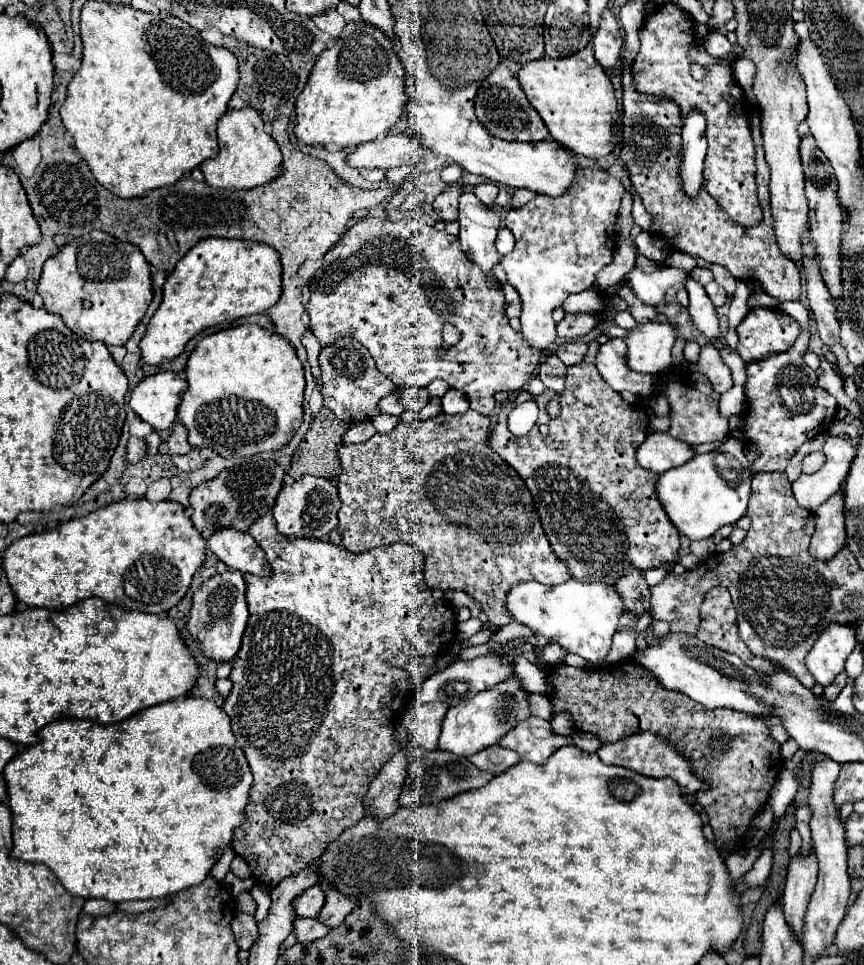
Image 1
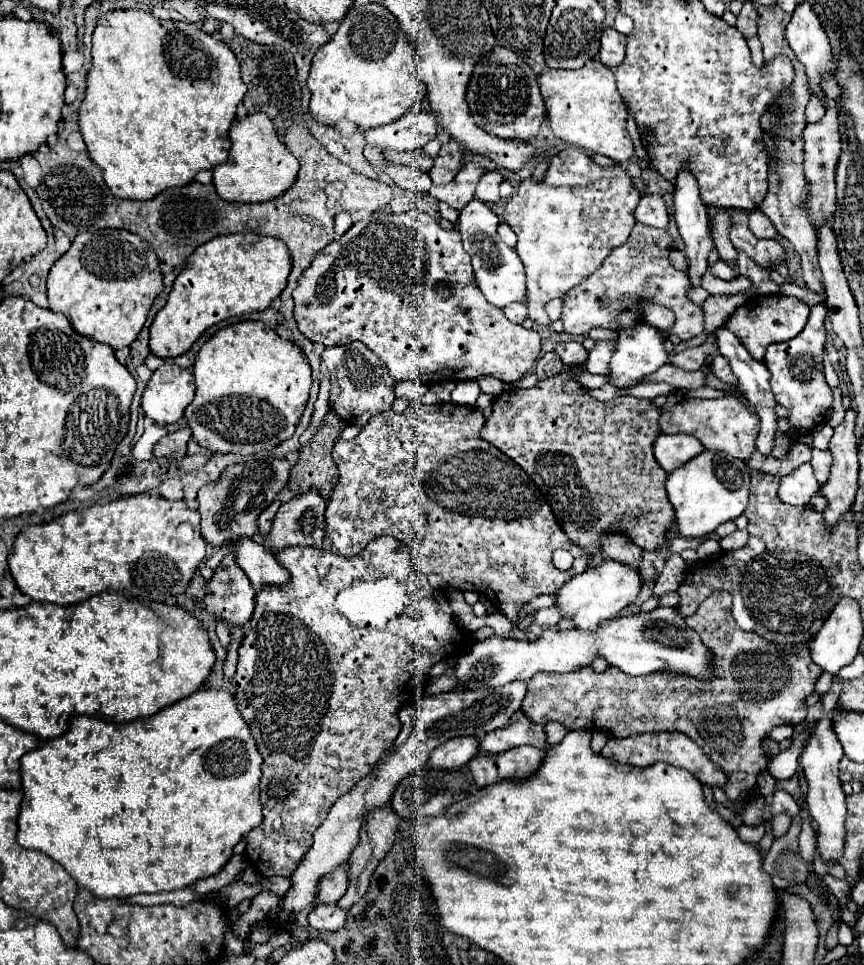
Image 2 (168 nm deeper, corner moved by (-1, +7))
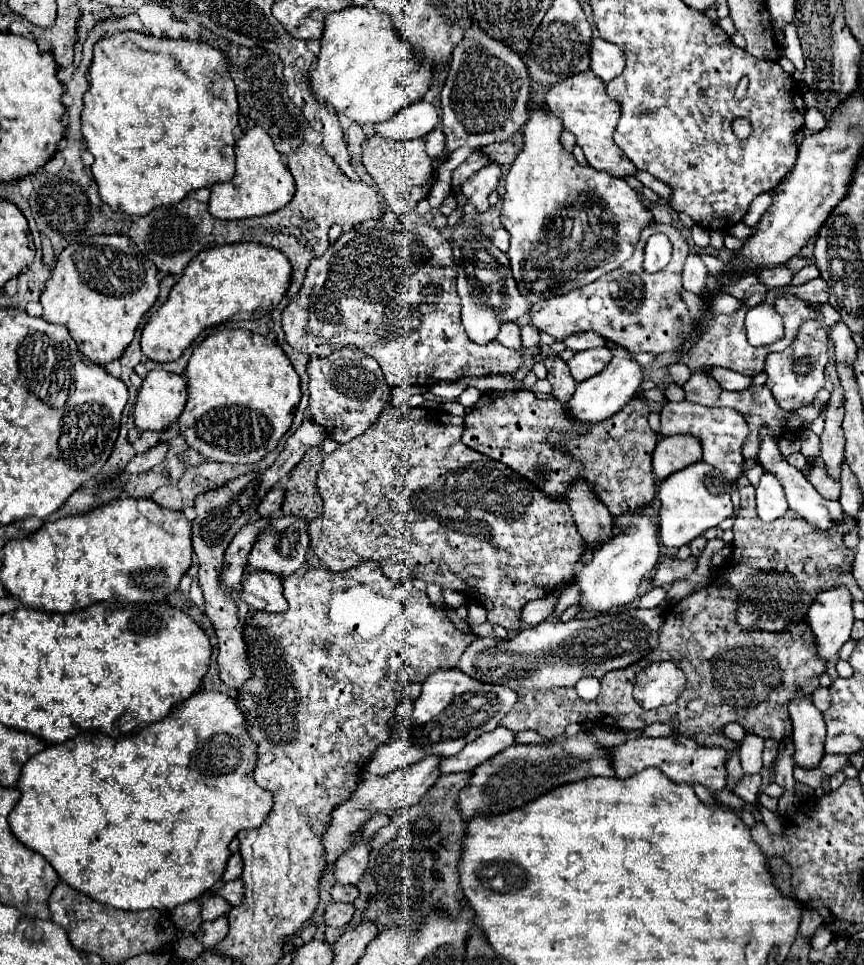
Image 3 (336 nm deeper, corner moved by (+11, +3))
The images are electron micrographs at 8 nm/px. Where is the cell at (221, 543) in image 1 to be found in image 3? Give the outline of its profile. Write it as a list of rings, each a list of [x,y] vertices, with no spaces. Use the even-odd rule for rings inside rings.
[[[245,571],[243,589],[239,597],[253,609],[263,609],[271,613],[287,611],[287,601],[283,597],[281,577],[263,571]]]

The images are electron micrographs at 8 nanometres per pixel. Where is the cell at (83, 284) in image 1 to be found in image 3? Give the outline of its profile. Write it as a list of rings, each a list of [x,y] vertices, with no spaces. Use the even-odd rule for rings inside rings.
[[[93,235],[81,243],[67,245],[55,263],[51,277],[45,283],[41,293],[43,305],[43,319],[49,323],[65,325],[71,337],[79,343],[79,351],[89,357],[97,365],[105,365],[113,359],[119,359],[125,347],[133,341],[135,329],[141,317],[151,309],[159,295],[159,281],[157,281],[157,267],[149,261],[133,243],[133,239],[125,235]]]

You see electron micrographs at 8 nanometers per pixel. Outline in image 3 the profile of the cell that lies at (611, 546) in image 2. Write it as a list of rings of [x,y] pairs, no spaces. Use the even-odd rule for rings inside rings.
[[[573,483],[571,491],[567,493],[567,503],[571,507],[577,529],[589,547],[601,547],[605,541],[613,539],[613,517],[607,507],[595,497],[587,483]]]

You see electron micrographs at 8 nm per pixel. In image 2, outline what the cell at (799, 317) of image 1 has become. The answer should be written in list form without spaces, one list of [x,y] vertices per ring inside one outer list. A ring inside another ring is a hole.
[[[815,305],[811,309],[805,329],[789,341],[769,345],[765,355],[765,365],[771,371],[773,395],[777,397],[777,403],[789,411],[789,425],[793,429],[803,429],[803,431],[815,429],[825,421],[833,403],[833,393],[823,377],[823,349],[827,341],[825,315],[827,315],[827,307]]]

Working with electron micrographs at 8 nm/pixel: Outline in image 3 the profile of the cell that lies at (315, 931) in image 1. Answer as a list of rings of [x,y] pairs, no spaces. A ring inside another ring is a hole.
[[[329,903],[321,915],[323,923],[329,927],[343,927],[351,921],[355,907],[349,903]]]

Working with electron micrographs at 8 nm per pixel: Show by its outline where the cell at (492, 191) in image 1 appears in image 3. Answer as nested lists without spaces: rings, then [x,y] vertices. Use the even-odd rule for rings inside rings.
[[[487,165],[481,171],[477,171],[473,177],[469,177],[469,181],[463,183],[461,193],[465,195],[467,203],[471,203],[475,207],[477,213],[483,213],[483,211],[489,209],[487,195],[497,189],[499,177],[501,177],[499,167],[497,165]]]

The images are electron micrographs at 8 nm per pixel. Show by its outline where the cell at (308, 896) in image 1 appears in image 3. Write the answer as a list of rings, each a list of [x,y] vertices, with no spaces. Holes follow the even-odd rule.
[[[369,841],[353,845],[349,853],[343,853],[337,859],[337,865],[333,871],[335,883],[337,885],[357,885],[363,871],[367,869],[367,857],[369,857]]]

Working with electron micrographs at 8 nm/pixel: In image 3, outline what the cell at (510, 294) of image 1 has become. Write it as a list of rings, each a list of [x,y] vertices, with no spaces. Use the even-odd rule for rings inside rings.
[[[505,321],[505,323],[501,325],[501,329],[499,329],[497,341],[501,341],[501,345],[505,345],[505,347],[511,347],[511,349],[519,349],[519,347],[521,347],[519,325],[517,325],[517,323],[511,323],[511,321]]]

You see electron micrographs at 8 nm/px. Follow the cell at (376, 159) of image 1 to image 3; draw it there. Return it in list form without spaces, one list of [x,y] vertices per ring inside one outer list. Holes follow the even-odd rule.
[[[417,101],[399,113],[395,113],[389,121],[373,125],[373,133],[385,137],[389,141],[411,141],[423,139],[429,131],[433,131],[439,123],[439,115],[431,103]]]

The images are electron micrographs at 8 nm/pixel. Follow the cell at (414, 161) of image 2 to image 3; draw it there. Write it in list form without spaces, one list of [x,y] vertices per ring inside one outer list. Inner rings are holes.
[[[373,135],[363,145],[363,165],[367,173],[373,177],[379,187],[379,195],[387,203],[387,207],[401,215],[413,211],[415,205],[425,199],[435,183],[435,173],[431,169],[431,157],[425,153],[425,141],[387,141],[383,137]]]

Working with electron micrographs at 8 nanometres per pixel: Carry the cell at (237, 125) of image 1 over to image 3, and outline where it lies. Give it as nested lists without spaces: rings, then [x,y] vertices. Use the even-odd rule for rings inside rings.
[[[253,127],[243,133],[235,143],[237,169],[231,181],[211,185],[209,213],[219,219],[245,219],[273,213],[289,203],[295,193],[295,181],[287,165],[281,161],[281,155],[275,151],[271,137],[261,129]]]

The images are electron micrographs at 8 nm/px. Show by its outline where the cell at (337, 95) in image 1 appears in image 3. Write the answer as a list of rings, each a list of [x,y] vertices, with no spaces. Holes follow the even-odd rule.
[[[371,5],[347,7],[329,13],[321,37],[317,65],[309,71],[313,97],[335,113],[349,117],[357,125],[381,123],[403,107],[417,103],[431,87],[429,63],[419,63],[413,47],[397,33],[391,17]]]

